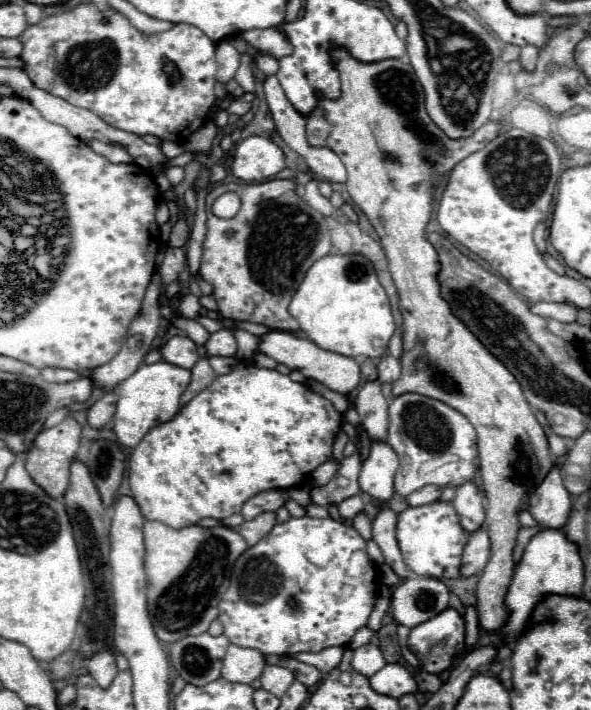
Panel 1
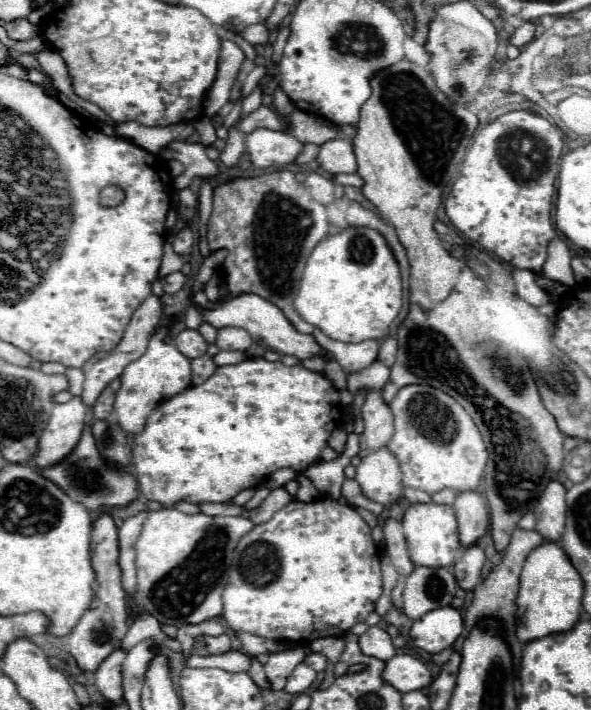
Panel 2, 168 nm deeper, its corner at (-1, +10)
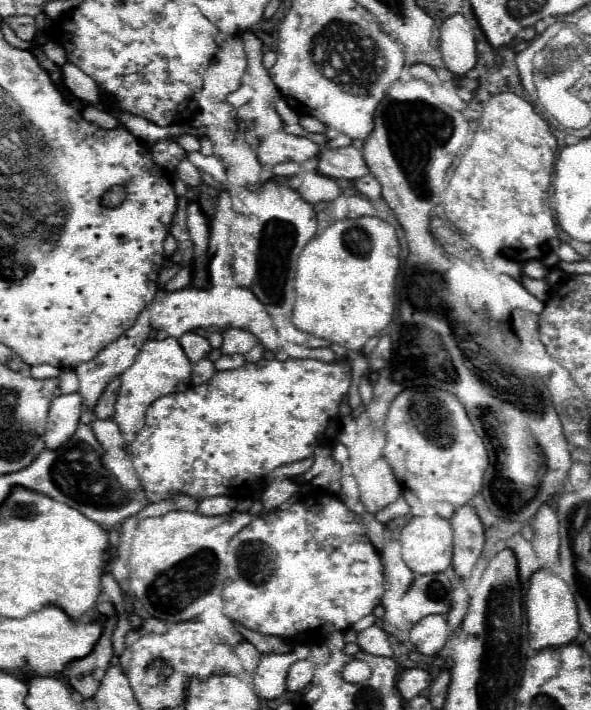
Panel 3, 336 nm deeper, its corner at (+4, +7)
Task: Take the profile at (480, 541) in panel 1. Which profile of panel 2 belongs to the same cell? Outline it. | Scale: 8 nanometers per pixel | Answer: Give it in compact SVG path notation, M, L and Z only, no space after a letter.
M472 545L470 549L464 551L462 559L454 565L454 575L462 589L470 591L480 583L480 579L482 579L480 571L482 571L484 559L486 557L484 557L484 551L480 549L480 545Z

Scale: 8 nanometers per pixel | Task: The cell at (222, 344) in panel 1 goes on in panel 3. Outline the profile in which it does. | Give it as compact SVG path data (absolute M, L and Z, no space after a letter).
M227 328L223 332L221 352L223 354L247 354L255 344L257 344L257 338L251 332L239 330L239 328Z

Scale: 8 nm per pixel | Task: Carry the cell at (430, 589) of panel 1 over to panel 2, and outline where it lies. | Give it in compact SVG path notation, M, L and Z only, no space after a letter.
M416 567L406 579L404 587L404 613L410 619L420 619L432 609L440 609L452 603L456 591L456 579L450 569Z

